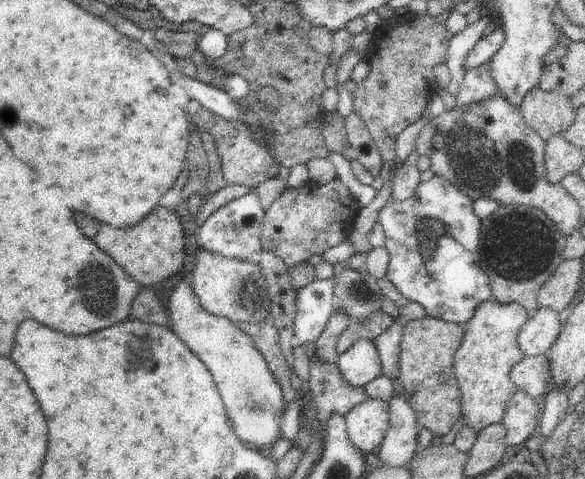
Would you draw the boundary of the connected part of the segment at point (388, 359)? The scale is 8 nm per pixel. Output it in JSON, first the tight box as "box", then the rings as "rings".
{"box":[373,316,408,380],"rings":[[[400,316],[381,336],[373,341],[381,361],[381,375],[385,375],[391,380],[398,379],[400,375],[399,343],[406,322],[408,321]]]}

